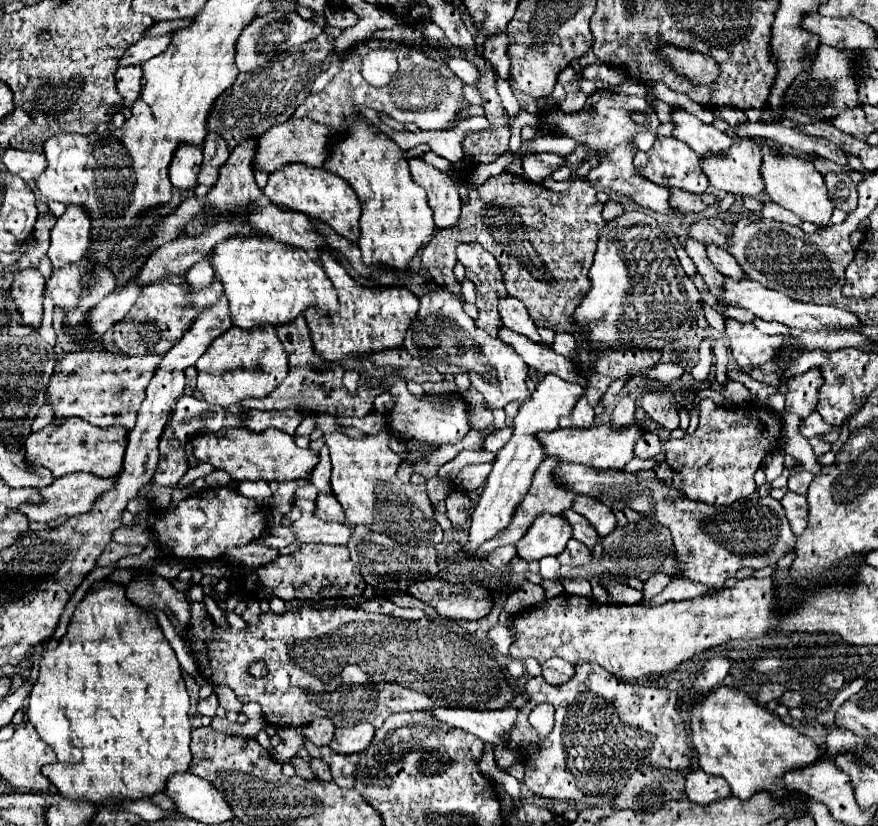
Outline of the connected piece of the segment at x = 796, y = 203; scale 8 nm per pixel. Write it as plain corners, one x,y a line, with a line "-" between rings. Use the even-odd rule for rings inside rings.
761,144
763,148
763,180
765,180
765,192
769,194
771,202
791,210
801,220
813,222
819,228
827,228
833,214
833,202
827,194
827,186
823,182
823,176
817,172
813,162
795,160
795,156
775,156
771,148

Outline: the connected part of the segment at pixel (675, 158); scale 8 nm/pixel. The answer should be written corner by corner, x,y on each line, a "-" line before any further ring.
657,138
651,150
635,152
633,164
635,164
635,170
643,178
651,180
653,184
665,186
665,188
681,188
681,190
687,190
693,194
703,194
709,186
709,180
701,170
701,158
687,144
679,142
677,138

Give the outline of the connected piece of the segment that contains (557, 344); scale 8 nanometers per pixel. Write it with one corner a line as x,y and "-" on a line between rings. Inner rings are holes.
557,332
557,338
553,342
553,350
561,356
571,356
575,352
575,338
569,336
569,334
563,334
563,332
559,334

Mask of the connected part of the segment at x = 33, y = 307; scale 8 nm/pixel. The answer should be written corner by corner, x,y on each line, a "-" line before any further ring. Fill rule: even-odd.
19,272
11,288
11,298
21,314
21,324
39,330
43,318
43,292
45,278
41,272

